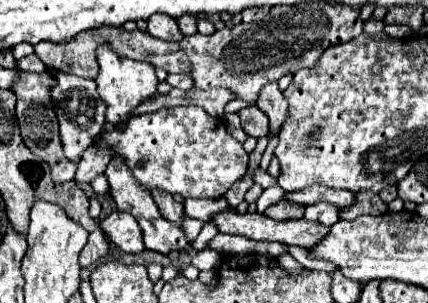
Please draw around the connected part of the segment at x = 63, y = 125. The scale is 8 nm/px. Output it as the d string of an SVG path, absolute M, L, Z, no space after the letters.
M58 72L56 80L58 80L58 84L56 84L56 90L52 90L52 102L56 106L56 116L60 122L60 138L62 138L64 154L68 160L78 162L82 158L84 150L88 146L92 146L96 136L102 132L102 126L106 122L106 118L104 118L106 104L102 102L102 98L98 98L94 80L72 76L66 72Z

